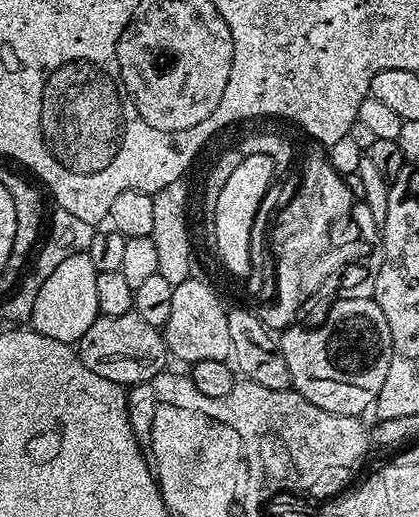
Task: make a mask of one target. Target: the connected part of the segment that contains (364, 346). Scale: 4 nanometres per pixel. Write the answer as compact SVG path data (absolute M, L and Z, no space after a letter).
M341 297L328 310L321 326L313 330L303 330L300 324L285 329L279 335L280 350L286 356L286 364L290 368L292 386L303 398L310 400L318 408L335 414L363 415L363 410L375 403L378 392L382 388L382 380L386 380L386 372L392 359L392 341L390 340L390 324L386 324L386 316L382 316L382 308L372 298Z

